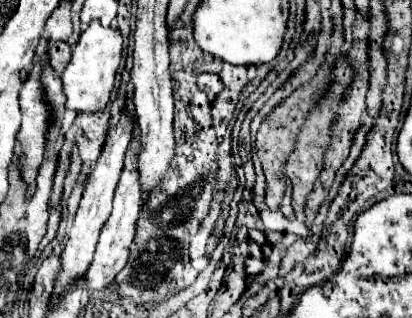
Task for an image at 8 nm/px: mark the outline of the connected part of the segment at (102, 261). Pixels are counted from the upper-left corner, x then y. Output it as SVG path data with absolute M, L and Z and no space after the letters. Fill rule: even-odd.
M134 121L132 139L130 139L130 145L126 149L124 169L122 169L120 181L118 181L116 191L114 191L114 207L112 207L112 213L110 213L108 221L102 227L94 261L92 261L92 265L86 273L86 279L88 279L88 285L90 285L90 295L100 291L104 285L108 285L116 277L116 273L122 271L124 265L126 265L126 259L128 259L128 253L130 253L130 243L132 243L132 237L136 233L136 217L140 215L140 207L142 207L140 175L138 175L138 165L136 165L138 151L140 151L140 127L138 127L138 121Z

